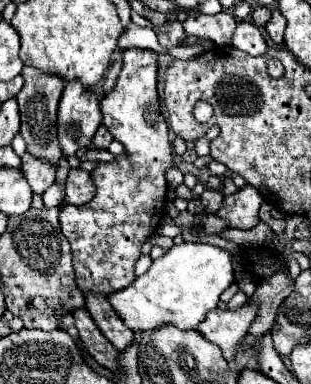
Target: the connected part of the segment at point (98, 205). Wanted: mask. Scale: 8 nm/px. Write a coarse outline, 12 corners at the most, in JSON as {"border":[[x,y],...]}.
{"border":[[123,52],[101,104],[125,154],[59,214],[81,292],[135,280],[173,166],[157,52]]}

